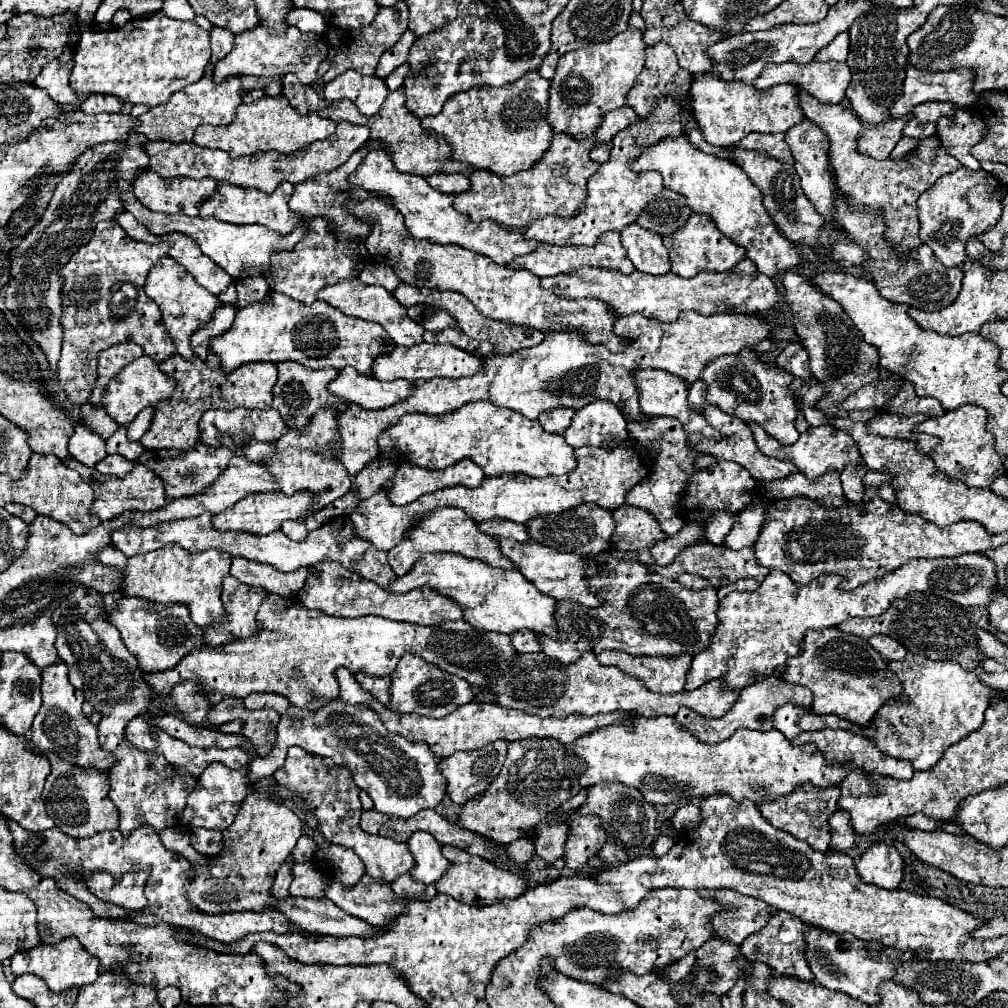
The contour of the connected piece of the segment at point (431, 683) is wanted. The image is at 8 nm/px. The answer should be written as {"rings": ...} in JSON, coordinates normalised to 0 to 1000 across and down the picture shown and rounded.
{"rings":[[[406,648],[400,650],[392,666],[388,668],[388,695],[384,697],[384,701],[390,705],[416,707],[424,711],[441,711],[449,707],[453,701],[467,695],[469,695],[469,686],[459,674],[445,670],[443,666],[438,666],[434,660],[428,660],[418,652]]]}

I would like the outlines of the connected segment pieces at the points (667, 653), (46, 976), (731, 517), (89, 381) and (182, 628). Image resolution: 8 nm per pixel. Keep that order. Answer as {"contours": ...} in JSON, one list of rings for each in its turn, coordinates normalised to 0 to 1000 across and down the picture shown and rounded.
{"contours":[[[[604,547],[582,557],[582,572],[590,588],[600,596],[596,602],[576,602],[574,598],[555,596],[553,618],[557,634],[535,630],[539,648],[564,660],[580,646],[594,650],[600,644],[616,644],[624,650],[672,652],[678,648],[691,650],[705,638],[711,624],[711,588],[707,582],[688,586],[674,576],[644,572],[638,559],[614,557]]],[[[63,932],[63,934],[53,936],[53,938],[41,936],[33,941],[27,941],[27,943],[13,947],[11,963],[15,967],[33,965],[33,967],[41,969],[51,983],[59,985],[59,983],[64,983],[68,979],[80,979],[80,977],[92,975],[98,967],[98,955],[96,955],[94,947],[88,947],[88,943],[84,943],[80,939],[80,936],[76,936],[76,932]]],[[[711,507],[711,511],[707,511],[707,515],[703,515],[703,519],[699,519],[699,535],[707,541],[717,541],[719,533],[725,527],[731,513],[733,513],[731,507],[729,509]]],[[[100,219],[94,225],[92,237],[80,245],[76,251],[70,253],[68,261],[61,267],[61,273],[64,277],[61,293],[63,293],[63,339],[61,356],[59,356],[59,376],[63,380],[63,388],[68,392],[72,400],[86,400],[88,390],[92,386],[92,380],[96,376],[96,352],[104,344],[110,344],[114,340],[132,338],[142,344],[144,352],[152,354],[156,360],[172,352],[172,339],[166,326],[162,322],[161,312],[156,304],[145,293],[143,284],[148,269],[154,265],[156,257],[162,257],[168,251],[168,241],[136,241],[128,237],[128,233],[118,225],[116,219]]],[[[122,592],[118,604],[108,608],[108,616],[120,626],[122,638],[136,652],[138,662],[144,668],[158,668],[172,664],[189,644],[203,640],[201,624],[188,614],[188,602],[178,598],[148,598],[146,594]]]]}

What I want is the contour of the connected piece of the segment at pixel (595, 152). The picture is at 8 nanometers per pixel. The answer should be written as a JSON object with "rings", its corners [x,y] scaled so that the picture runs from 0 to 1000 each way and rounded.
{"rings":[[[606,142],[590,144],[590,146],[586,148],[586,158],[588,158],[588,160],[598,162],[598,160],[602,160],[602,158],[604,158],[604,152],[606,152]]]}

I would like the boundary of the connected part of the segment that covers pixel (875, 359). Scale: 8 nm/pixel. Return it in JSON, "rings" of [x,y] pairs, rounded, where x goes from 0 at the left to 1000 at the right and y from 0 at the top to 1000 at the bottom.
{"rings":[[[777,271],[777,285],[779,285],[779,301],[781,307],[787,309],[789,316],[789,328],[797,336],[799,346],[803,348],[805,358],[805,370],[807,374],[820,386],[820,390],[809,400],[813,408],[818,410],[820,418],[824,414],[842,414],[848,418],[858,418],[864,414],[864,408],[832,408],[832,400],[846,392],[854,382],[866,380],[872,374],[872,348],[870,344],[856,338],[854,328],[846,322],[846,318],[838,313],[836,305],[832,305],[830,299],[816,293],[813,287],[809,287],[801,277],[797,277],[791,271]]]}

